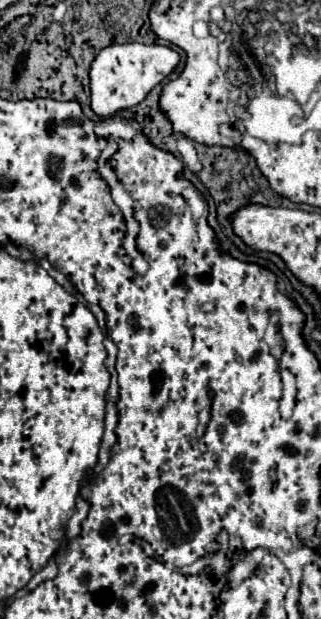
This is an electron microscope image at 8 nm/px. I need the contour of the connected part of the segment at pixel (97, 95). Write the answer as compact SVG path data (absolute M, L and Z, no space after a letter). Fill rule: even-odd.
M113 44L97 54L91 64L91 108L99 116L111 116L117 110L137 106L157 84L161 84L179 66L179 54L158 44Z

